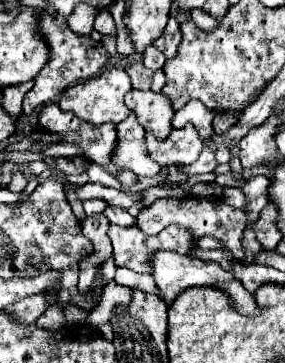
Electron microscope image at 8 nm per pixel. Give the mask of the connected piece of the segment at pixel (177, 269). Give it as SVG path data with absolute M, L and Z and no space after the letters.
M156 253L154 255L154 261L152 261L152 277L156 279L156 285L158 289L164 293L164 301L170 303L174 301L174 297L178 293L182 293L182 289L188 289L188 287L216 287L220 291L224 291L228 295L228 299L234 303L234 307L238 309L238 313L242 315L258 315L260 309L256 305L256 299L244 289L244 285L240 281L234 279L234 275L226 269L222 269L218 263L212 263L212 261L202 261L202 259L196 259L196 257L188 257L188 255L178 255L178 253Z

